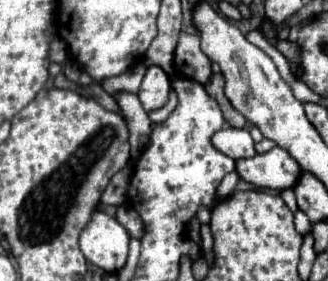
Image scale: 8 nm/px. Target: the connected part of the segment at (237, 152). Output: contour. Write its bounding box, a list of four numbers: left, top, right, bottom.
[211,126,255,160]

